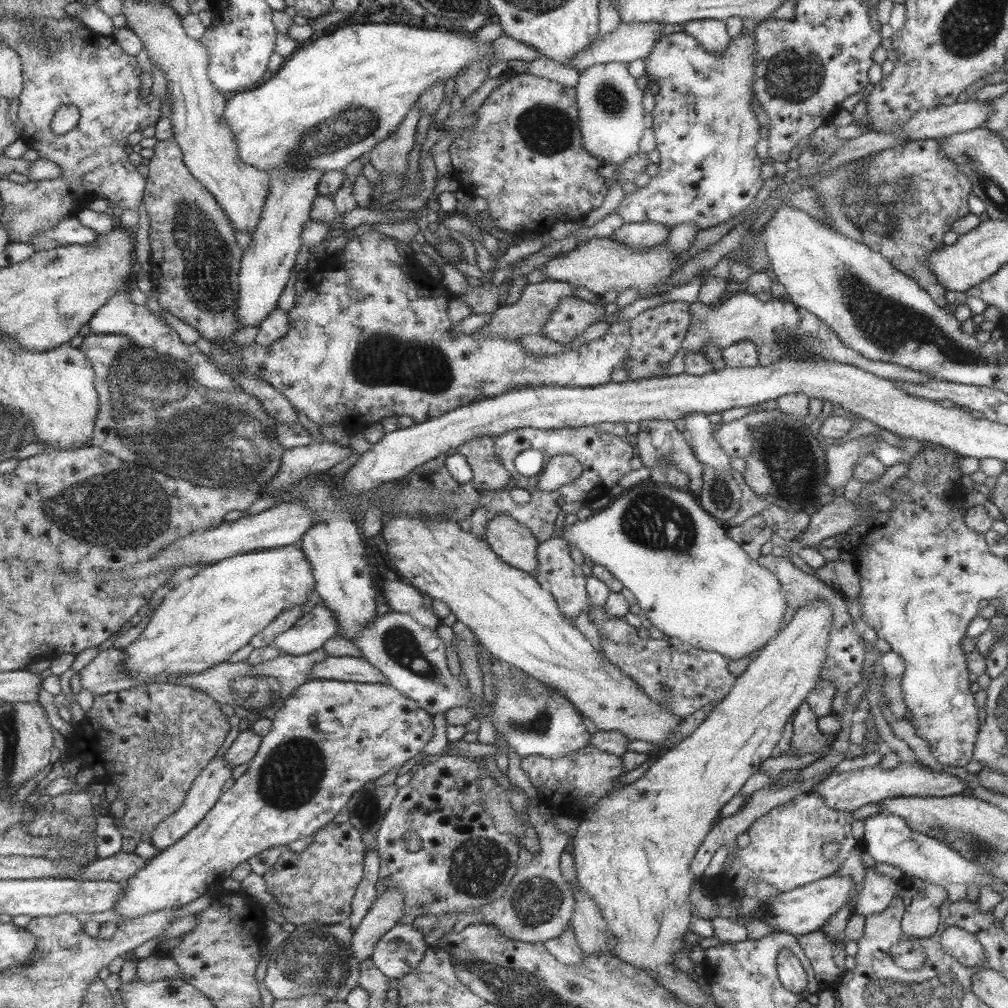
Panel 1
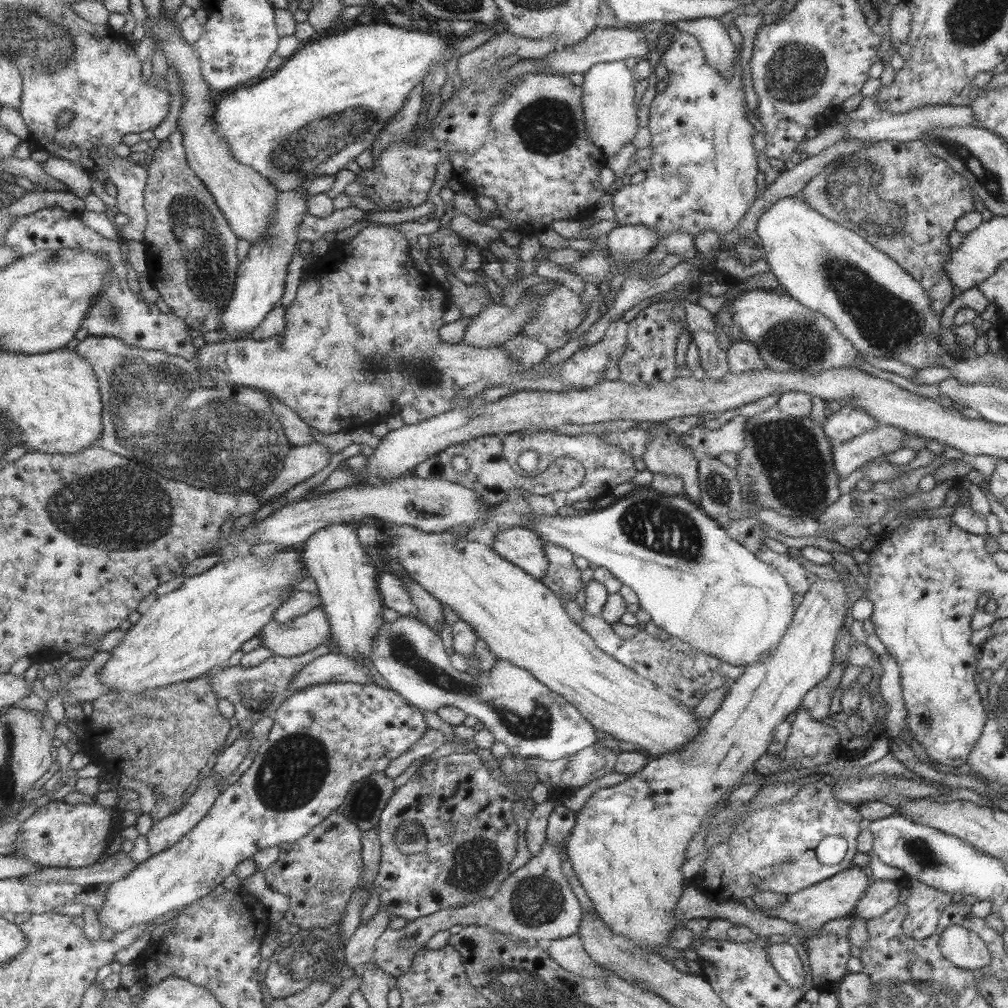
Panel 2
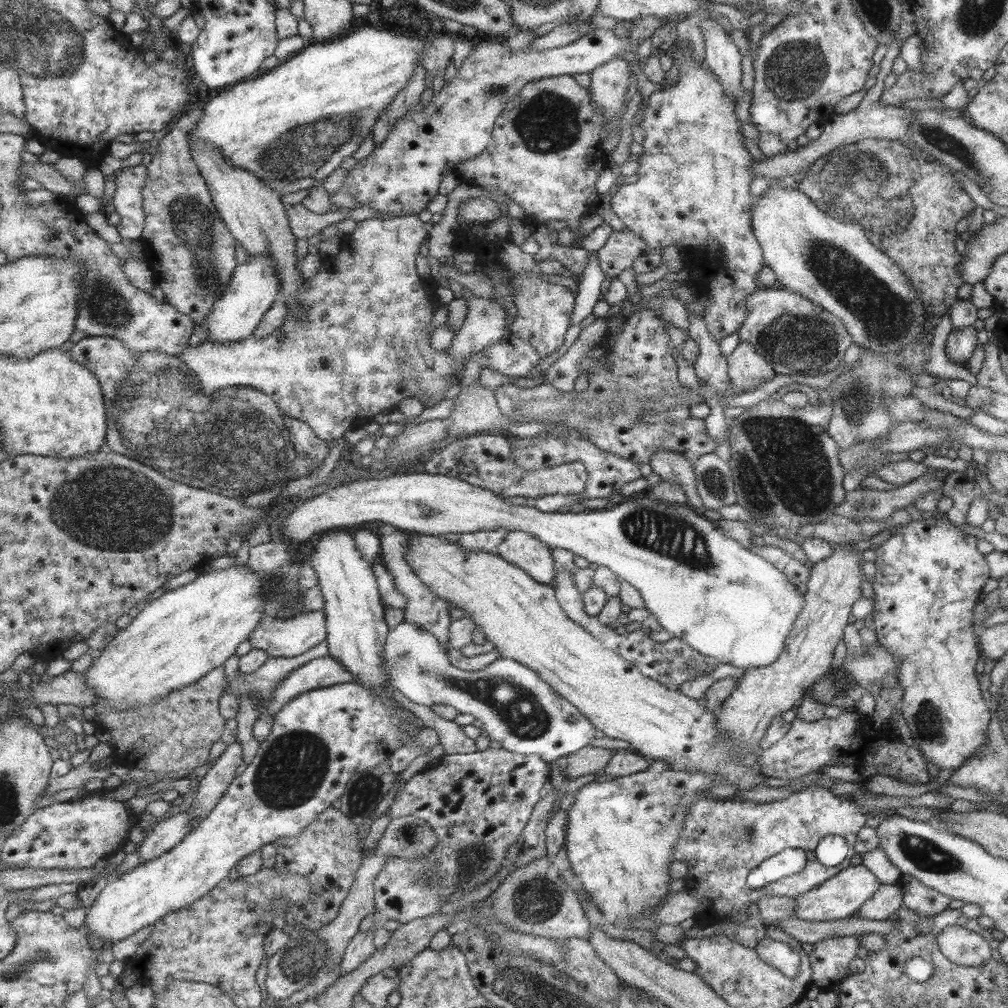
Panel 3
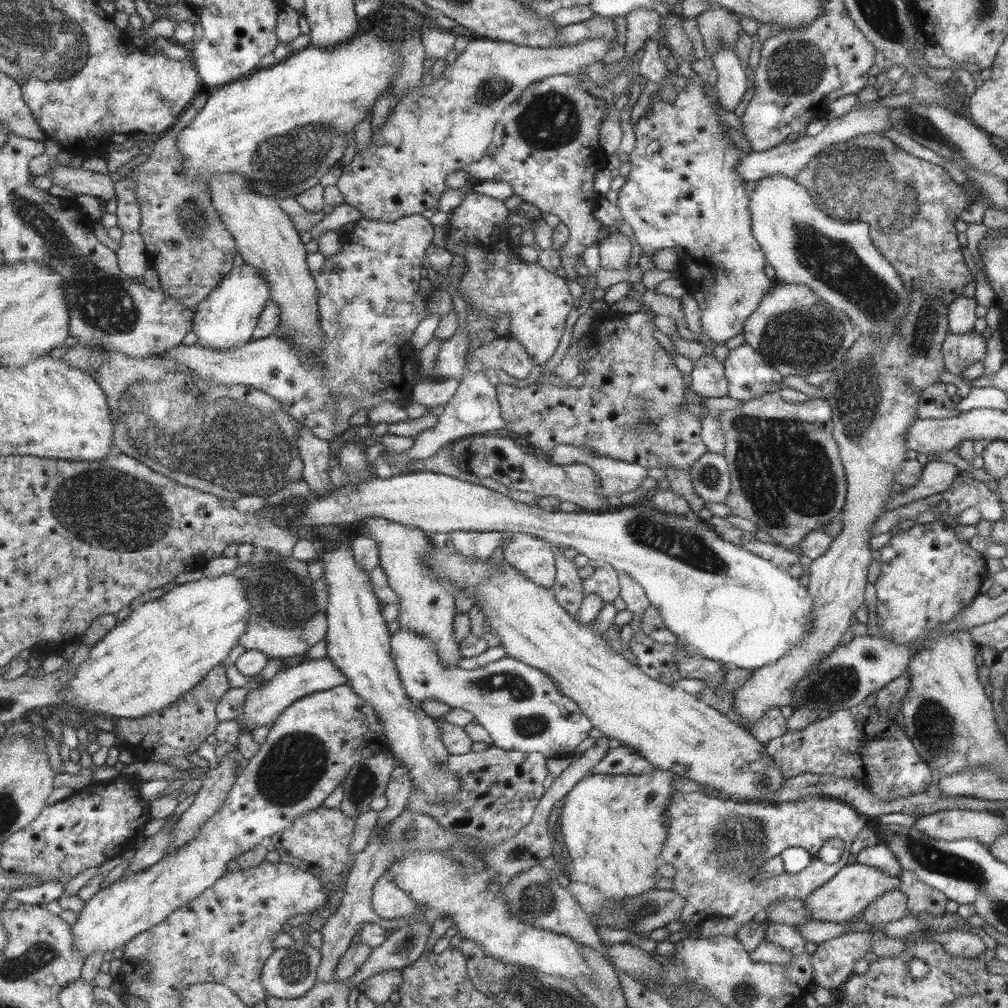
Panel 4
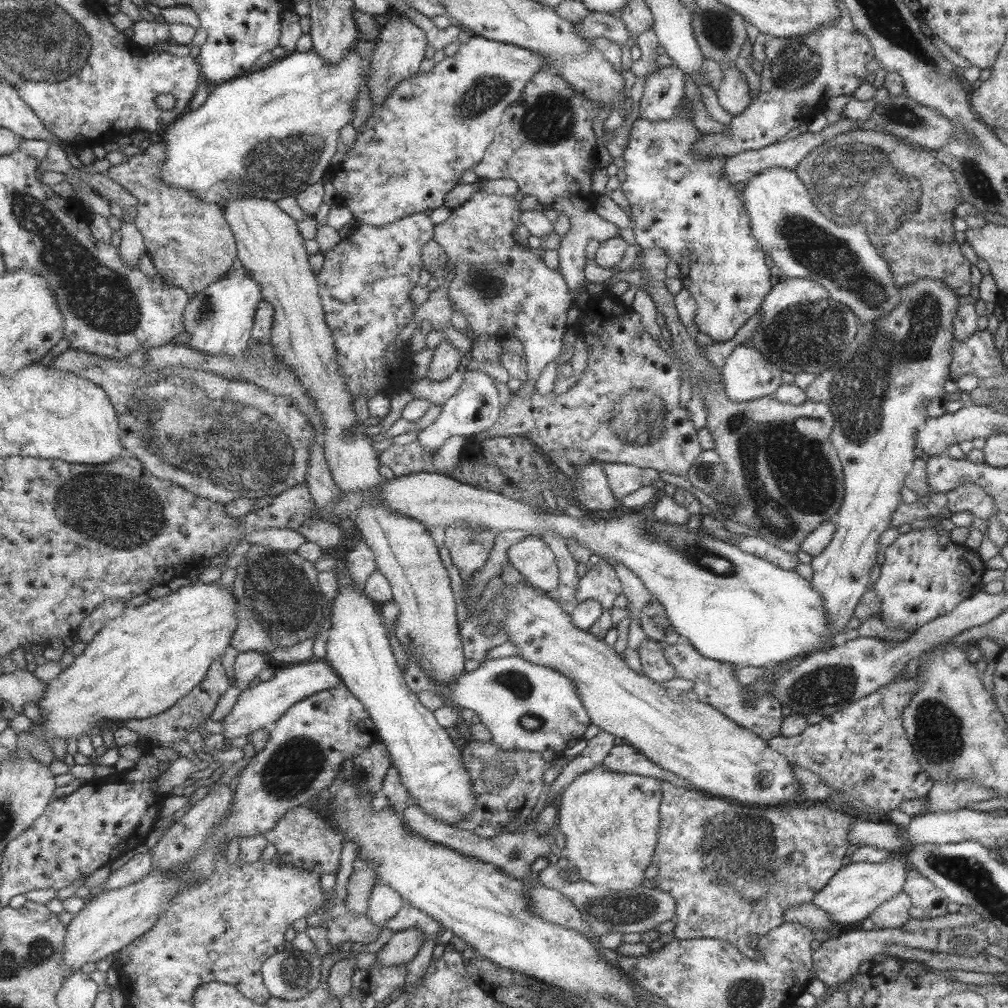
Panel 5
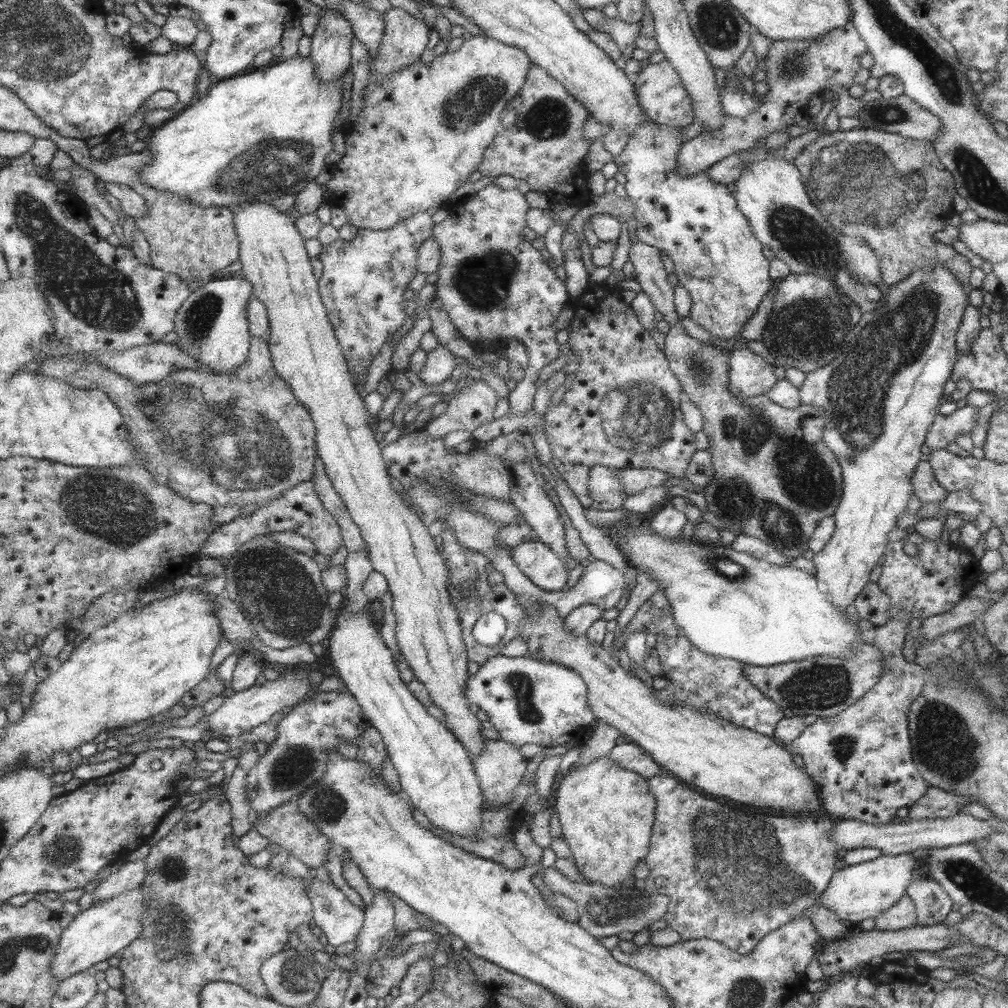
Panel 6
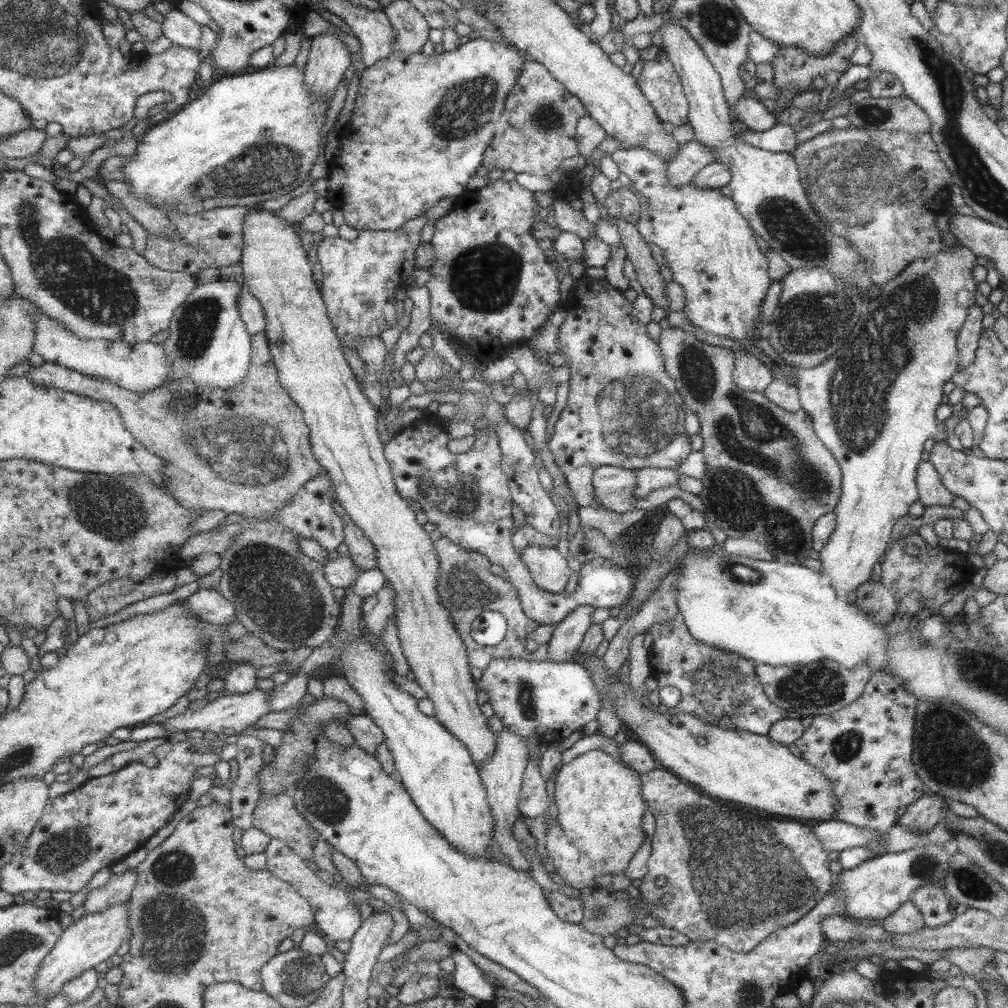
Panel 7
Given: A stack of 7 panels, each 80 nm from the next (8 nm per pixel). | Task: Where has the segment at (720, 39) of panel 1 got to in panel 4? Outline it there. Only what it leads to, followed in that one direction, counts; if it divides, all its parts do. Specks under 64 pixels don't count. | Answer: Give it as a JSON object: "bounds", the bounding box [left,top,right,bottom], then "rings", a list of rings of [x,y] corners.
{"bounds":[709,47,749,112],"rings":[[[721,47],[719,50],[714,50],[709,56],[717,73],[717,83],[714,88],[719,106],[727,112],[732,112],[749,87],[745,71],[731,47]]]}

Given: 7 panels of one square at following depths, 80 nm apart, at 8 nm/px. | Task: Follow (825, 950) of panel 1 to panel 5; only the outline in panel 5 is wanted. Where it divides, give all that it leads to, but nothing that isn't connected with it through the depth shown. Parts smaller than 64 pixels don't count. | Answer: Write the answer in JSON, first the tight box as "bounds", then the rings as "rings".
{"bounds":[814,928,939,990],"rings":[[[891,928],[887,930],[853,930],[845,934],[839,935],[836,938],[831,938],[829,941],[821,943],[818,950],[814,952],[814,968],[815,979],[819,980],[825,987],[830,990],[835,987],[847,985],[856,974],[858,974],[858,966],[861,962],[871,961],[871,958],[876,954],[882,954],[889,946],[905,946],[905,948],[917,948],[923,951],[932,951],[938,941],[939,930],[928,929],[923,931],[905,932],[901,928]]]}

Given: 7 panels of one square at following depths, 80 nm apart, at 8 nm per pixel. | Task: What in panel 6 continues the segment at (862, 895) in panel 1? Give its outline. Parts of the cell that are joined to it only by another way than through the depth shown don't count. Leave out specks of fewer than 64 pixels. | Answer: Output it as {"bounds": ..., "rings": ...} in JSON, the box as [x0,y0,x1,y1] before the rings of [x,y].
{"bounds":[874,894,917,931],"rings":[[[904,894],[891,905],[891,908],[879,913],[874,921],[874,930],[877,931],[899,931],[903,928],[916,927],[917,917],[915,917],[915,907],[913,907],[912,900]]]}

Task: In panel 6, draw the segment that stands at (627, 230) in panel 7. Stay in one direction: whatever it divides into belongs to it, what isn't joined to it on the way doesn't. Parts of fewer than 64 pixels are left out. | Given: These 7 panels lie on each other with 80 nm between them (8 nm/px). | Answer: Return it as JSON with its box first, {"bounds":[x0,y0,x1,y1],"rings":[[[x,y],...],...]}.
{"bounds":[628,239,842,559],"rings":[[[636,239],[629,242],[628,260],[634,268],[634,280],[669,325],[664,336],[668,364],[682,384],[683,392],[687,393],[687,403],[695,405],[702,416],[701,432],[705,433],[709,442],[713,466],[713,476],[702,492],[707,512],[727,524],[734,535],[758,538],[790,559],[801,556],[814,528],[823,518],[833,517],[842,499],[842,468],[830,448],[823,444],[821,429],[826,426],[824,410],[815,405],[803,404],[797,408],[783,408],[767,396],[734,396],[729,389],[729,364],[726,361],[729,351],[715,349],[711,343],[695,339],[691,332],[687,332],[687,328],[679,325],[678,314],[673,306],[674,288],[667,283],[667,273],[659,257],[660,250]]]}

